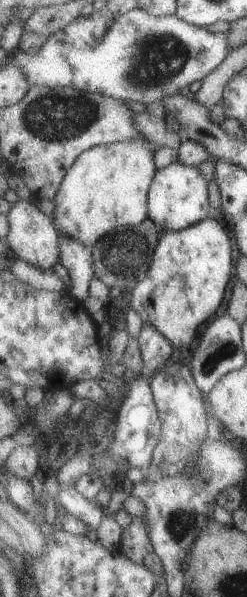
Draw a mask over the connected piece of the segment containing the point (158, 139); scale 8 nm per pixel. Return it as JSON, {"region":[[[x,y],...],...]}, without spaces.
{"region":[[[138,110],[134,113],[134,124],[155,147],[166,145],[179,150],[182,146],[181,135],[179,135],[177,130],[169,131],[163,117],[160,118],[146,111]]]}

